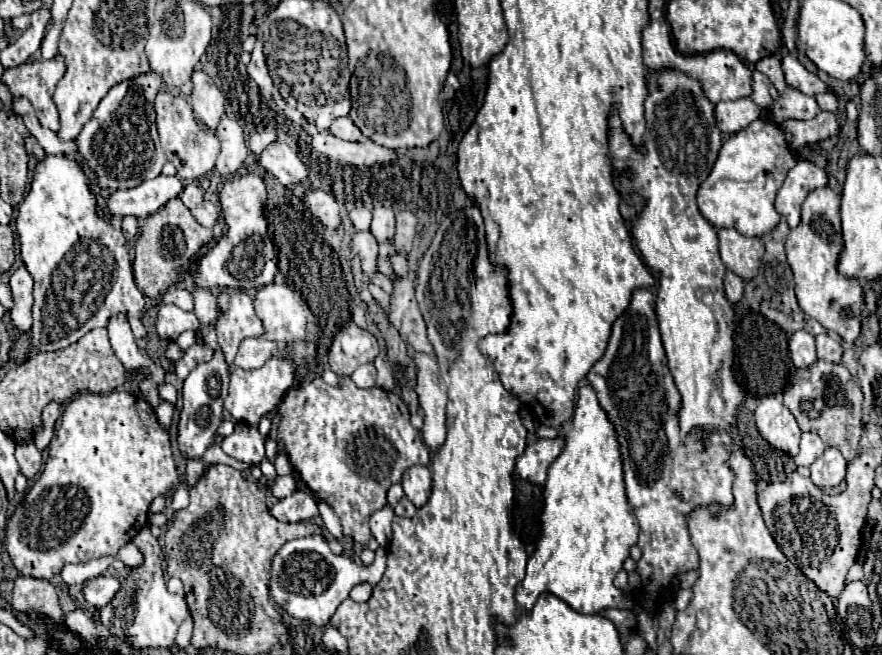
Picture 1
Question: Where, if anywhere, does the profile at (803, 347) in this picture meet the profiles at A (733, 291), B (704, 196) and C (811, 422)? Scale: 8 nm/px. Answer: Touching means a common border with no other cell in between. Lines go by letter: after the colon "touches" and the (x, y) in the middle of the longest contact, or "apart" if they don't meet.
A: apart
B: apart
C: touches (807, 366)

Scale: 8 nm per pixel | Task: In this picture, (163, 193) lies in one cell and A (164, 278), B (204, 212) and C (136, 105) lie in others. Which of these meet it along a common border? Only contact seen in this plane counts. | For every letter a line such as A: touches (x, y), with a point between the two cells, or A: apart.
A: touches (159, 208)
B: apart
C: touches (136, 185)

